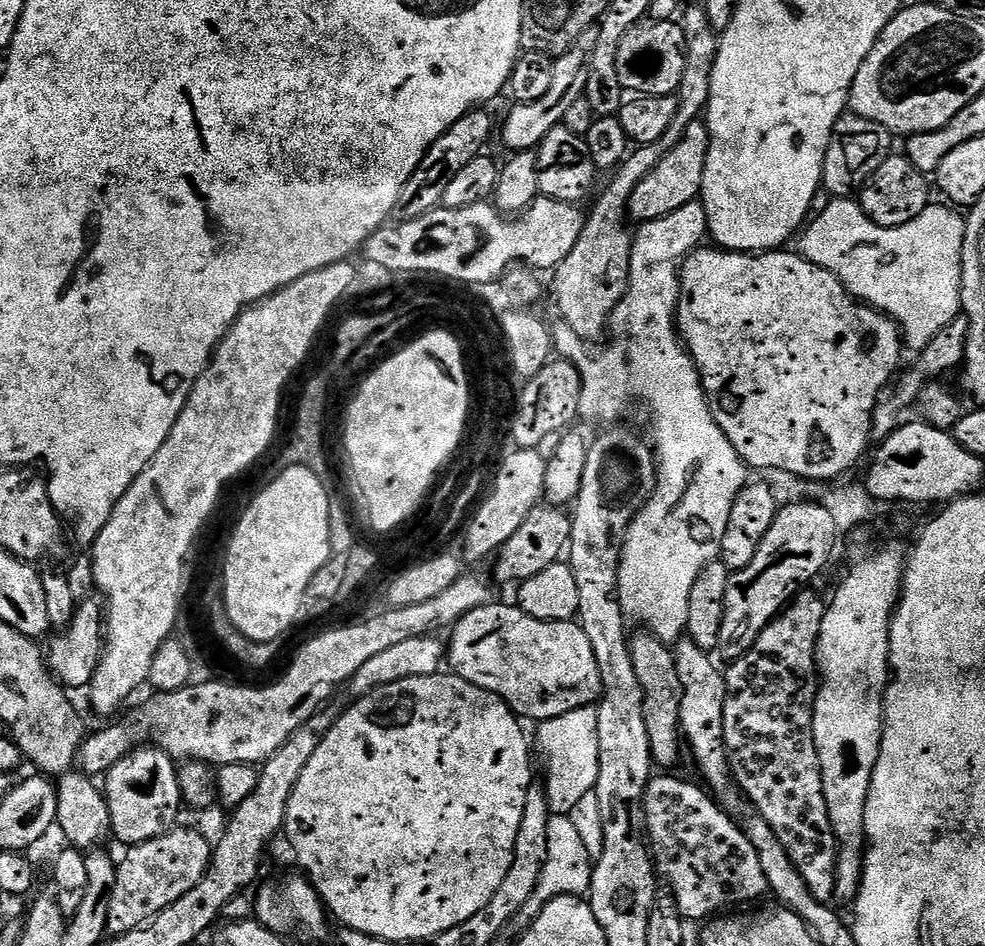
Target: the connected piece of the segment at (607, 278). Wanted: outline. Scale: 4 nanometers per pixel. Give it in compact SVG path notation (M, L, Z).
M702 6L685 7L682 12L684 37L688 51L686 54L686 70L682 70L682 82L678 93L680 105L674 114L674 122L670 122L670 130L658 142L633 147L624 157L624 163L611 173L608 185L600 197L595 197L596 205L587 213L582 235L570 254L551 273L552 292L556 295L556 308L560 311L559 319L570 326L578 334L580 342L591 342L600 335L605 335L612 319L612 312L618 302L626 294L630 278L630 254L632 253L633 233L628 232L628 203L630 194L634 194L634 186L646 178L662 162L668 151L686 134L686 126L694 122L707 109L710 98L710 78L714 70L716 52L720 49L718 34L710 26L706 18L706 10Z

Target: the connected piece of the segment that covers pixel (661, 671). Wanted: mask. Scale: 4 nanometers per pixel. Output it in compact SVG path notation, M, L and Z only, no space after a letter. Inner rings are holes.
M644 630L641 636L633 635L632 657L634 658L634 674L638 674L638 683L642 686L644 713L646 714L646 734L650 734L650 750L652 759L661 769L668 770L671 764L680 760L682 752L682 733L680 731L680 683L678 682L678 666L676 653L658 637Z

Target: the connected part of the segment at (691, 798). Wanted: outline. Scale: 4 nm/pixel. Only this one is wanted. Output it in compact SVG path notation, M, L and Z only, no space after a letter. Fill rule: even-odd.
M656 774L648 781L644 795L644 827L657 877L663 883L664 880L668 883L667 891L675 898L681 916L685 920L704 922L717 914L739 909L736 908L739 904L752 906L755 900L767 897L769 890L766 873L762 870L762 862L758 862L758 850L754 850L750 838L746 838L743 827L737 821L735 824L707 796L709 793L699 783L691 784L688 780L668 775L672 774Z

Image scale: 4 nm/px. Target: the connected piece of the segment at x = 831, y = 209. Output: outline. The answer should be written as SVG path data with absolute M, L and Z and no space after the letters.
M832 198L827 202L799 233L799 255L834 274L852 299L884 313L900 329L907 351L920 353L930 346L938 330L961 315L965 217L943 203L933 203L914 222L883 228L861 211L855 199Z

